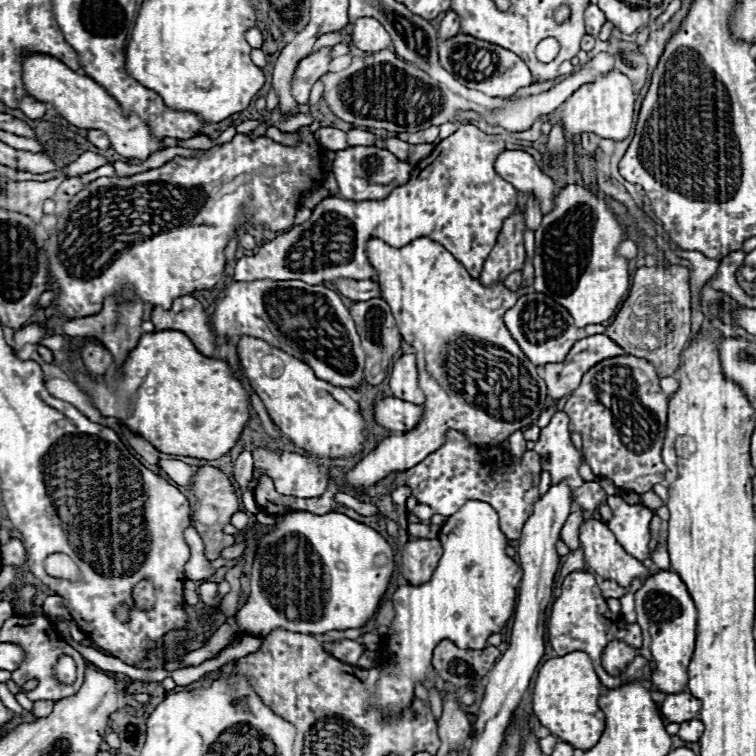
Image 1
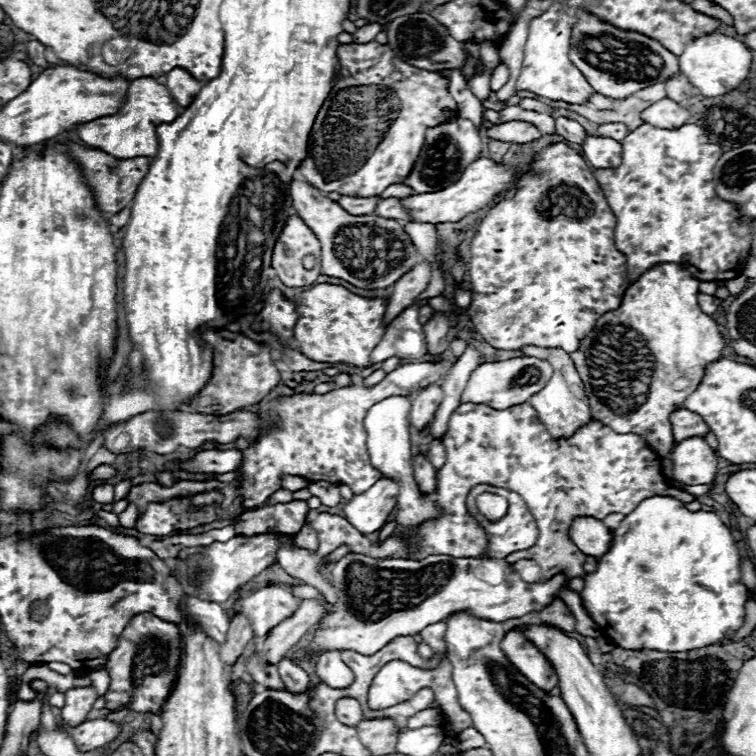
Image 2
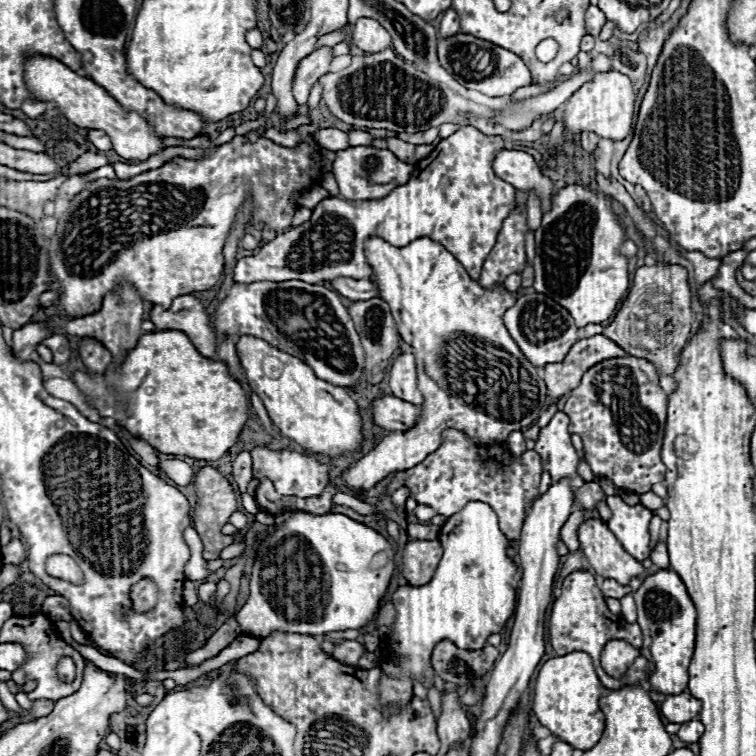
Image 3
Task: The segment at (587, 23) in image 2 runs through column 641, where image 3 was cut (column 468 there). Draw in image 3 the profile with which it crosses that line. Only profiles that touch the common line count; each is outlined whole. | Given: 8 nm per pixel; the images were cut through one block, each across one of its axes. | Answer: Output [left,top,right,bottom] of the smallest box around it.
[436,34,530,96]

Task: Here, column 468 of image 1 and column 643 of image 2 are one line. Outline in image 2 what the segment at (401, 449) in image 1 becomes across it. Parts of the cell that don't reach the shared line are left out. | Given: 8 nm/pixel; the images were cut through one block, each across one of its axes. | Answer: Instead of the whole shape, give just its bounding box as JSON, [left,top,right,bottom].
[570,264,726,458]

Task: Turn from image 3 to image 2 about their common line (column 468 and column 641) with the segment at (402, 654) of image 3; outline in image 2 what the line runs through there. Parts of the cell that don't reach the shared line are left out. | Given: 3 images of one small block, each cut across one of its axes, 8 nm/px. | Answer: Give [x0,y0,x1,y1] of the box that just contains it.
[582,496,748,652]

